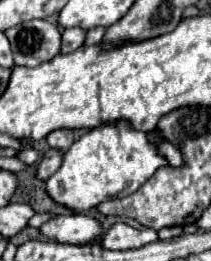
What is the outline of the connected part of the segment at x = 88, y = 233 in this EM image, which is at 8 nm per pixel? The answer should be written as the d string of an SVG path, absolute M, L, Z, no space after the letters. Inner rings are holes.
M67 214L67 216L55 216L47 224L41 226L41 232L63 244L83 244L93 242L103 234L103 226L97 218L87 214Z

